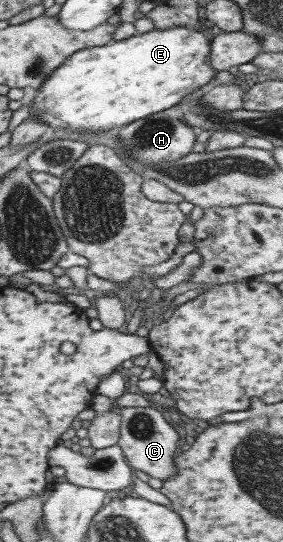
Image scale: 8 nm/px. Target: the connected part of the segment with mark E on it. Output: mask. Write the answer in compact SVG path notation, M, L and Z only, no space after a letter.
M172 27L165 30L155 29L147 34L137 34L132 38L106 43L105 46L81 50L67 58L67 62L63 62L63 66L51 73L41 84L32 105L34 117L54 129L103 132L167 110L215 79L218 71L209 65L211 40L213 37L204 31Z

